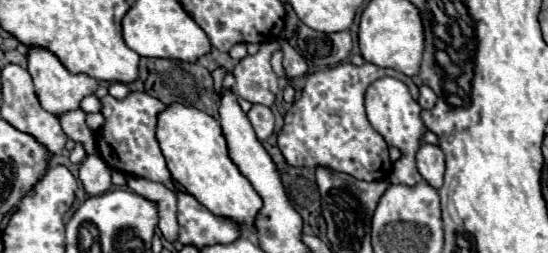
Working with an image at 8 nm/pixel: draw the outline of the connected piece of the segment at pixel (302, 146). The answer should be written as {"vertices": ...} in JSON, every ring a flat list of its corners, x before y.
{"vertices":[[346,62,306,76,302,96,286,112,284,128,278,134,278,148,282,156,286,156,286,162,290,166,306,166,312,170,322,166,332,172,344,172,356,180,366,182,384,180,390,166,388,144,370,126,364,110,366,88,382,76,391,76,404,82,412,98,418,101,419,88,410,77,368,62,362,66]]}

